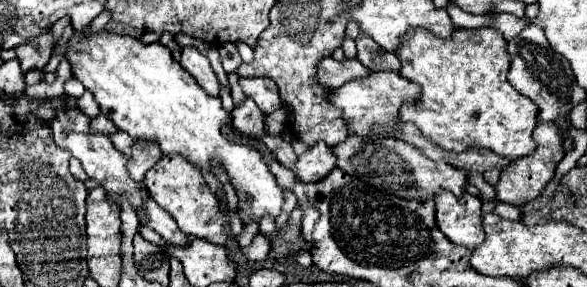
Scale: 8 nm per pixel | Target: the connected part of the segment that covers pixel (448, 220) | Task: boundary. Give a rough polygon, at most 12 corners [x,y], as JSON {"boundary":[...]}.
{"boundary":[[436,193],[436,221],[454,245],[484,241],[482,201]]}

